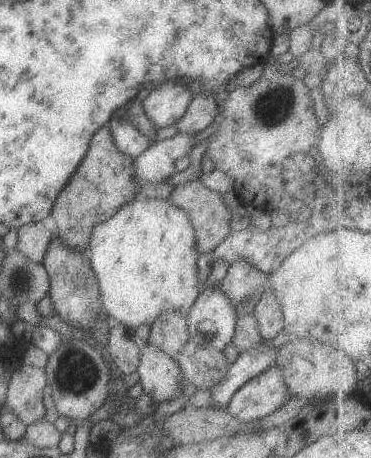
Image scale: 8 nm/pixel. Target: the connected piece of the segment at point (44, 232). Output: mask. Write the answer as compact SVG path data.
M44 221L18 227L16 249L33 263L42 263L53 232L50 223Z

